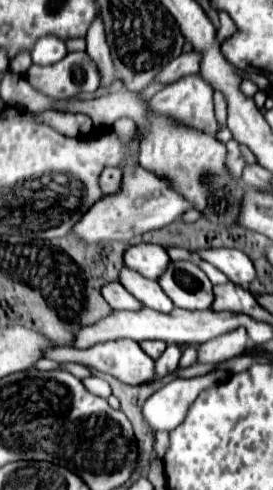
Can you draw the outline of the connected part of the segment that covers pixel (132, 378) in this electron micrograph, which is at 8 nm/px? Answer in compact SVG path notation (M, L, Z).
M118 339L118 341L108 341L108 343L98 343L90 349L68 349L68 347L48 347L48 351L44 351L46 359L58 361L58 363L66 363L66 361L74 361L74 363L82 363L88 367L94 367L102 373L110 373L116 379L128 383L128 385L142 385L142 383L150 383L156 379L156 371L154 371L154 359L148 357L140 345L132 339Z

